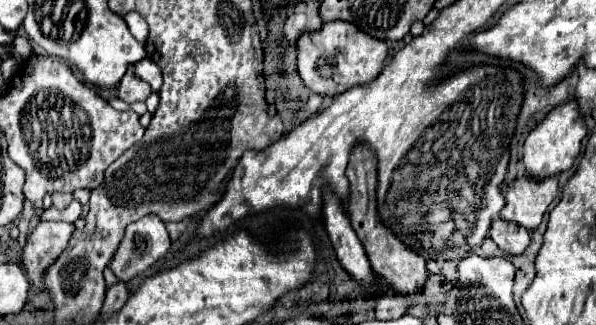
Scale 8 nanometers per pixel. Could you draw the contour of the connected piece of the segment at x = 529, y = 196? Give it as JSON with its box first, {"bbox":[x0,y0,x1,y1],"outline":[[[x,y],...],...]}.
{"bbox":[500,176,558,230],"outline":[[[522,176],[506,192],[506,206],[502,208],[500,218],[516,222],[528,230],[536,230],[556,194],[558,194],[556,178],[546,180],[544,184],[532,184],[532,180]]]}

